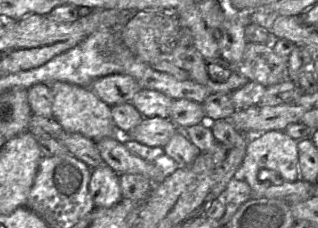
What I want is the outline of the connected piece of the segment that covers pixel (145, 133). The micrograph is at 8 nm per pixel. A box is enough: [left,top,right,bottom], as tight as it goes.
[124,117,181,148]

